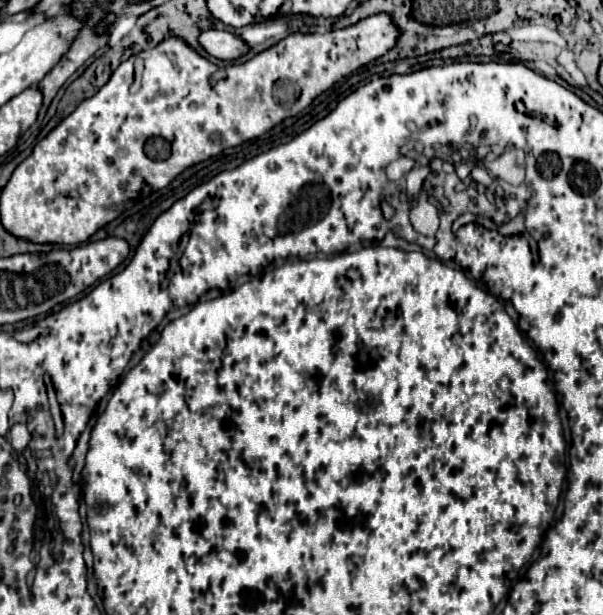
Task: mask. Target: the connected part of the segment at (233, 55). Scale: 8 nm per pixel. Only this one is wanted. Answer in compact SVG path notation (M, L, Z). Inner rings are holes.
M209 29L209 31L201 33L199 41L207 49L207 53L211 53L213 57L223 59L223 61L239 59L249 51L249 45L241 37L237 37L233 33L227 33L227 31Z

